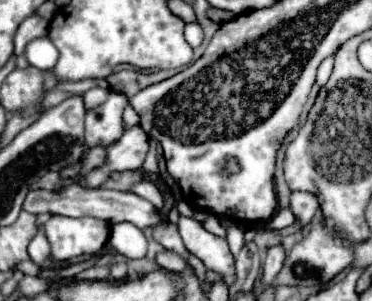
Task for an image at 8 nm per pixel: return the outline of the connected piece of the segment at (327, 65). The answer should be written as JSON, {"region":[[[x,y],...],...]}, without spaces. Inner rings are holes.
{"region":[[[337,51],[333,55],[330,55],[330,57],[326,57],[326,59],[322,61],[322,65],[318,67],[318,77],[316,77],[318,85],[324,85],[324,83],[328,81],[328,77],[330,77],[330,73],[332,73],[332,63],[334,63],[336,53]]]}

